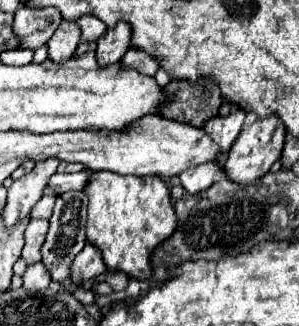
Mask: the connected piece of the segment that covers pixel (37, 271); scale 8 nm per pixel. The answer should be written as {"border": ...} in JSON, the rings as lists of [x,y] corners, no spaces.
{"border":[[[30,264],[22,276],[24,280],[24,288],[28,292],[38,292],[38,290],[44,290],[50,286],[50,276],[48,276],[48,270],[44,268],[44,264]]]}

